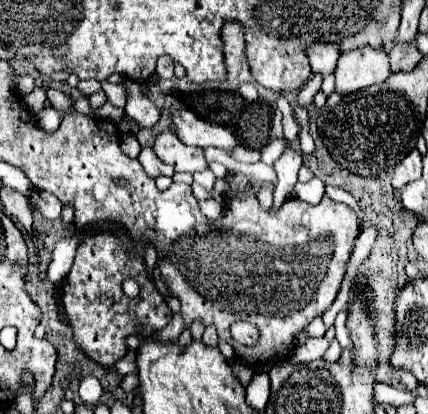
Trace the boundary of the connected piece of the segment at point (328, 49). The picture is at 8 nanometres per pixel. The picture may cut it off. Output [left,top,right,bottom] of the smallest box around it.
[306,44,340,76]

